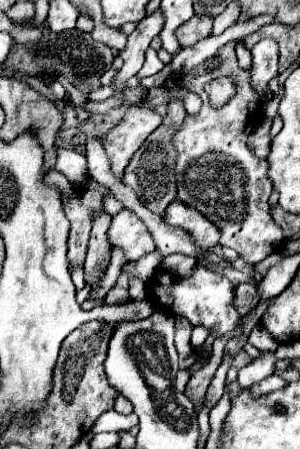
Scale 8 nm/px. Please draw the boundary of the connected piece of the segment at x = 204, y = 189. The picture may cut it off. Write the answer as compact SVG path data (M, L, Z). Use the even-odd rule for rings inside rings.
M234 41L226 43L214 57L182 75L182 87L200 95L202 109L196 115L186 115L172 137L174 149L178 153L174 175L178 201L194 207L220 229L220 245L232 247L246 263L256 265L280 249L284 235L274 223L268 207L268 197L272 193L272 183L266 179L268 163L266 159L250 153L246 147L246 137L260 119L262 105L258 93L250 85L250 69L242 69L236 61L234 45ZM222 75L236 77L238 93L224 107L212 109L208 95L204 93L204 83Z

